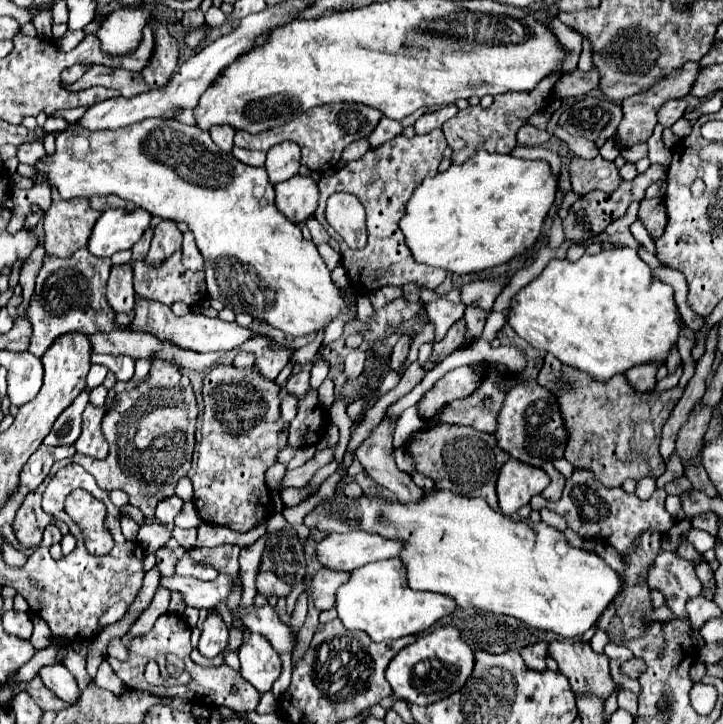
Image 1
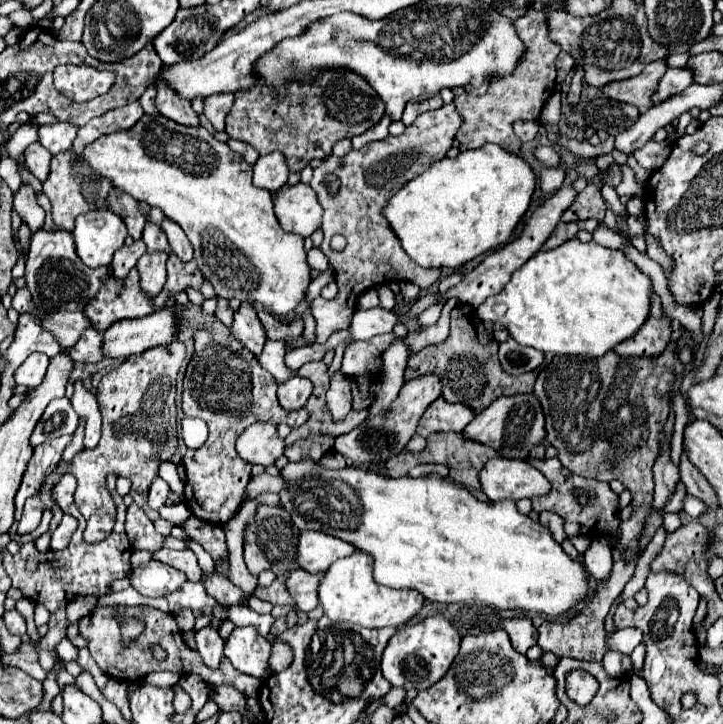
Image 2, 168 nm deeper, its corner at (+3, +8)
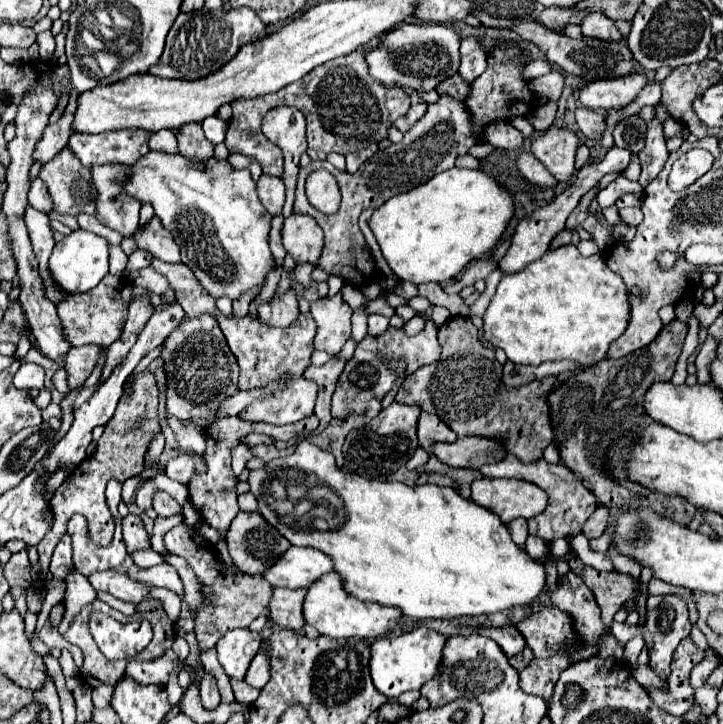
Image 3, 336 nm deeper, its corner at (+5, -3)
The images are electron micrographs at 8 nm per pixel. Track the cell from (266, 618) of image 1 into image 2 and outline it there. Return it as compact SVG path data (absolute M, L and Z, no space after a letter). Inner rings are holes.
M213 571L211 575L203 575L203 585L207 595L213 597L219 605L237 605L243 599L243 591L217 571Z

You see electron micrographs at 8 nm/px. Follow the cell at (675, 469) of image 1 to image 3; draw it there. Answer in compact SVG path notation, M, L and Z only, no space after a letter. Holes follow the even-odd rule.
M609 526L606 531L597 539L590 540L590 546L597 552L606 552L612 542L613 535L615 533L615 527Z

